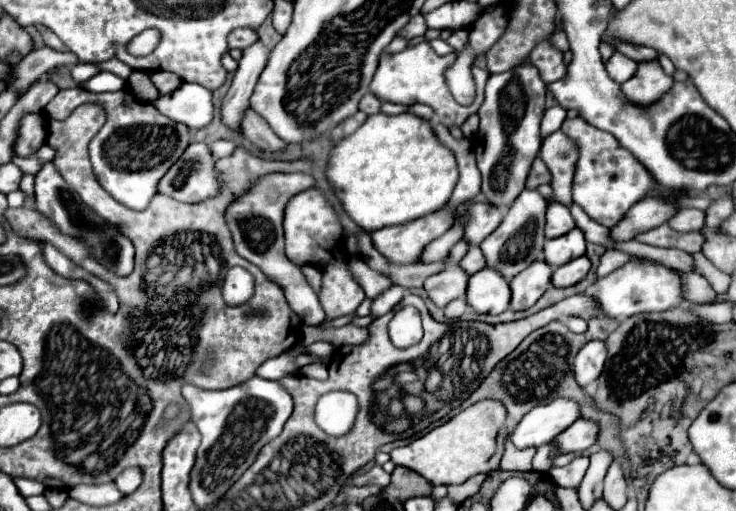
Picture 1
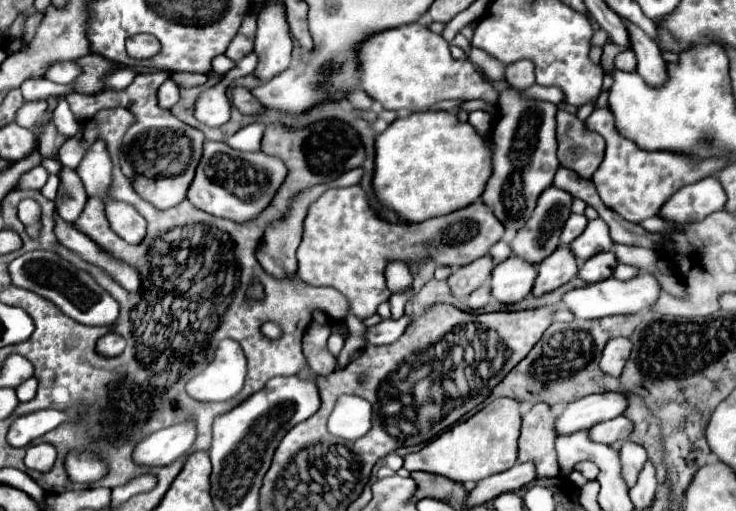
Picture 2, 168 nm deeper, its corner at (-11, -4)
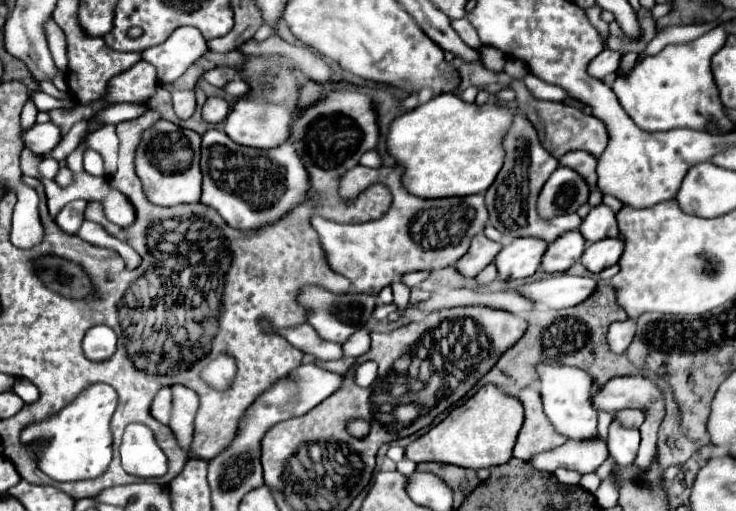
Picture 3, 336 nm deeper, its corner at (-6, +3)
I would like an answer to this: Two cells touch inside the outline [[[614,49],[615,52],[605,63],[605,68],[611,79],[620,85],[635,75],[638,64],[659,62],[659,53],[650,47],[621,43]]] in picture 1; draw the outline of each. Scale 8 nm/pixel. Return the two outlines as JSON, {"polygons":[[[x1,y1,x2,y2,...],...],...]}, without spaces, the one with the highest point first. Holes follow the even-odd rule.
{"polygons":[[[621,43,614,49,626,57,630,57,633,61,637,61,638,64,659,62,659,53,650,47,641,47,637,45,629,45,629,43]],[[615,51,612,57,605,63,605,68,611,79,622,85,622,83,629,81,635,75,638,70,638,62]]]}

